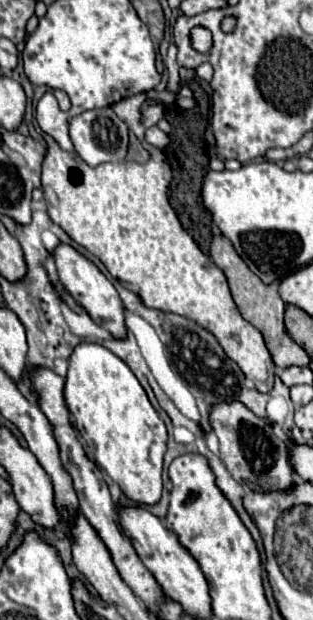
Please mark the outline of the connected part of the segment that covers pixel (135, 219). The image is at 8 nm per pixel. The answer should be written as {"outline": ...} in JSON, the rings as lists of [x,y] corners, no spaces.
{"outline":[[[43,137],[43,139],[47,141],[47,155],[43,159],[41,185],[47,201],[47,213],[53,219],[53,223],[63,227],[81,247],[85,247],[89,253],[101,259],[101,263],[107,267],[111,277],[123,281],[123,285],[133,293],[137,293],[147,307],[183,315],[187,319],[197,321],[207,331],[211,331],[225,349],[227,357],[233,359],[239,365],[239,369],[245,373],[249,386],[257,387],[261,393],[269,393],[273,389],[275,365],[265,347],[263,335],[241,317],[231,297],[225,273],[219,267],[211,265],[209,257],[183,229],[175,209],[171,207],[167,195],[171,169],[165,161],[165,155],[161,151],[155,151],[149,163],[145,165],[133,161],[119,161],[119,163],[103,163],[99,167],[89,167],[77,153],[67,153],[59,149],[59,145],[51,137]]]}

